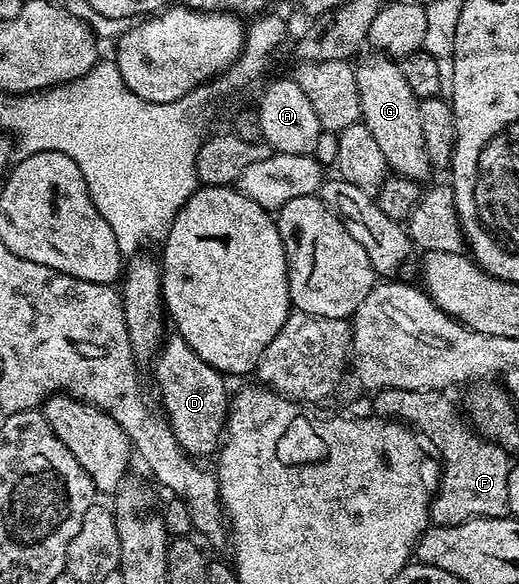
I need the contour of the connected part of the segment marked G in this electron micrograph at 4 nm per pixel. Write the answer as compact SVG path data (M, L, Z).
M370 53L370 58L365 58L353 72L353 81L357 84L357 99L361 105L361 122L375 138L375 144L379 146L379 152L383 152L385 165L394 175L402 178L422 180L431 171L431 163L425 151L423 132L419 128L419 112L417 111L419 100L407 88L407 80L403 80L403 72L400 65L394 59L380 53Z

